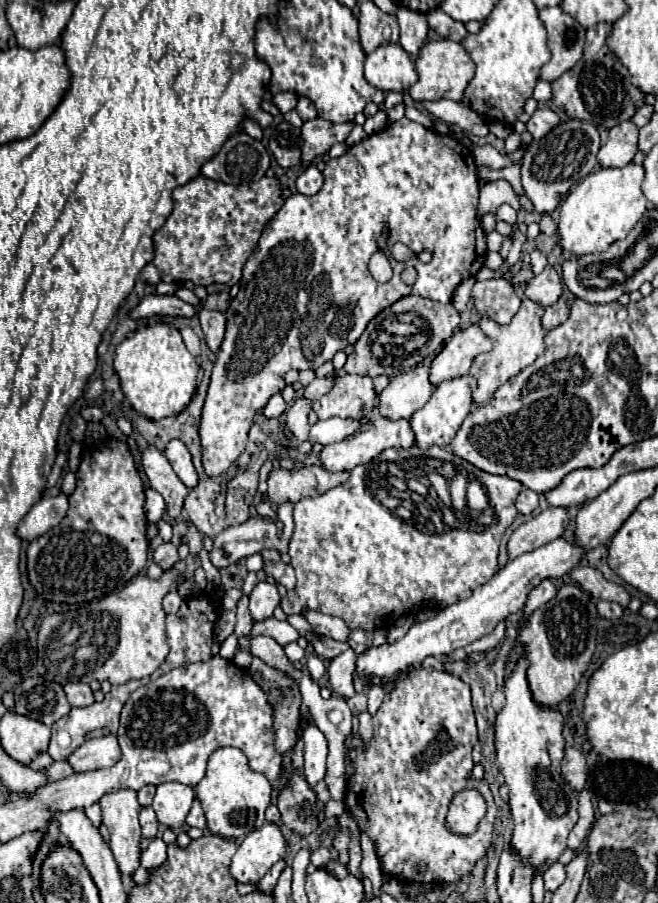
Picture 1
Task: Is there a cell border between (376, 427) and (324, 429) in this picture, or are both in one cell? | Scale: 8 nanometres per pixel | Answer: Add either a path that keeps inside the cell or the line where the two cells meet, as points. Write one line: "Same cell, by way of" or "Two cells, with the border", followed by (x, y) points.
Two cells, with the border (324, 447), (333, 444), (333, 442), (341, 442), (347, 436), (355, 434), (361, 426), (367, 424), (370, 416)

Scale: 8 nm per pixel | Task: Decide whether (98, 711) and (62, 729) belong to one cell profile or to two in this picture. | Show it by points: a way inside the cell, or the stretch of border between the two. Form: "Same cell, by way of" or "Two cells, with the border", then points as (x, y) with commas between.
Same cell, by way of (81, 720)

